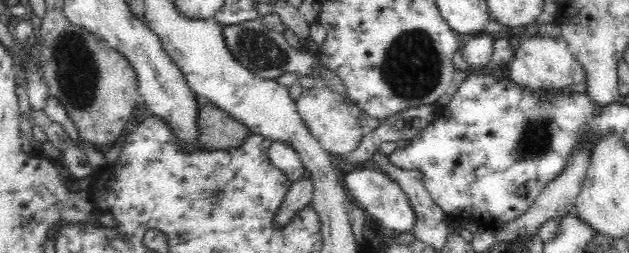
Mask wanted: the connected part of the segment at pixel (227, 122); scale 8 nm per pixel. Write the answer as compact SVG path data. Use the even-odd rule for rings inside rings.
M212 103L200 106L197 127L199 146L207 151L237 149L252 135L245 124L236 121Z

